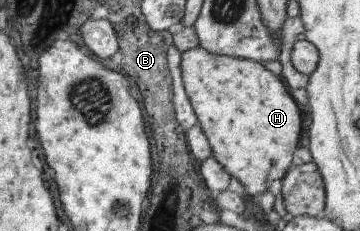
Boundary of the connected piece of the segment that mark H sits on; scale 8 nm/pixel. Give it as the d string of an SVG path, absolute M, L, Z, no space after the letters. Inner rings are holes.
M201 44L182 55L185 88L200 126L203 129L206 127L206 136L214 147L213 157L222 163L224 169L228 169L230 177L242 185L243 196L253 198L258 193L264 193L270 183L282 179L292 163L292 153L297 149L300 137L301 108L292 101L282 81L268 73L259 62L218 55Z

